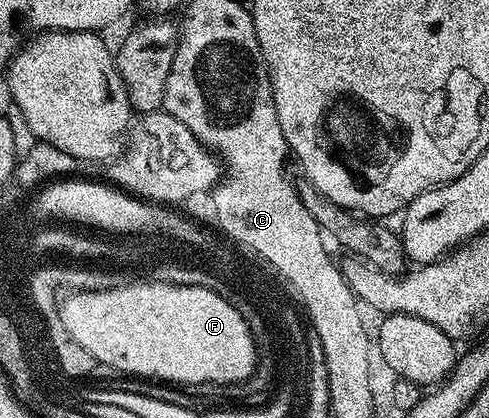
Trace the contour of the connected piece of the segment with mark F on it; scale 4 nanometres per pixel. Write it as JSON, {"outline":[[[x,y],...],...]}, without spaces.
{"outline":[[[134,280],[110,290],[67,293],[61,299],[60,311],[64,328],[76,344],[91,353],[98,364],[111,366],[126,376],[196,388],[194,386],[201,382],[245,383],[254,373],[256,361],[250,330],[239,312],[232,308],[228,300],[222,299],[214,288]]]}

